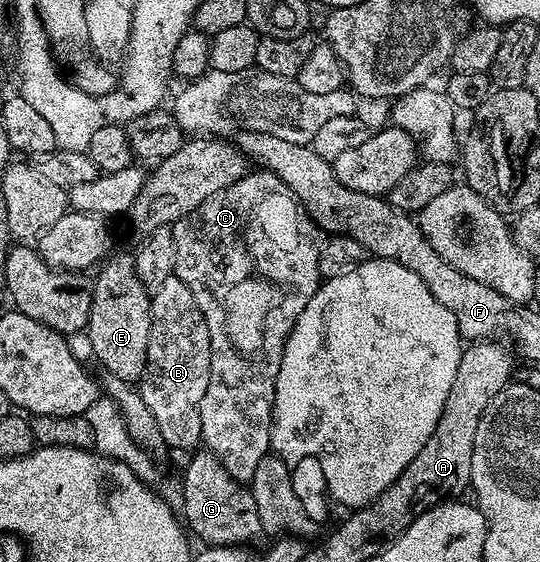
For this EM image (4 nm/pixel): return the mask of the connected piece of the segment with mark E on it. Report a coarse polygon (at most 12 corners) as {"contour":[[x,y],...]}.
{"contour":[[128,252],[96,270],[89,345],[105,373],[137,383],[151,293]]}

